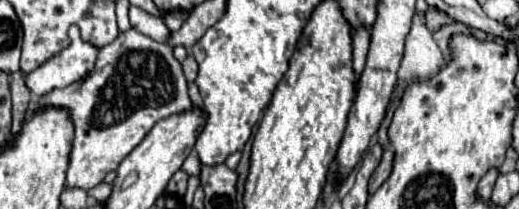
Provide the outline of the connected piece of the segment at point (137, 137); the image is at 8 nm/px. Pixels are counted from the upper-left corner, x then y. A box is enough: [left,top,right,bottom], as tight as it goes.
[34,28,192,190]

